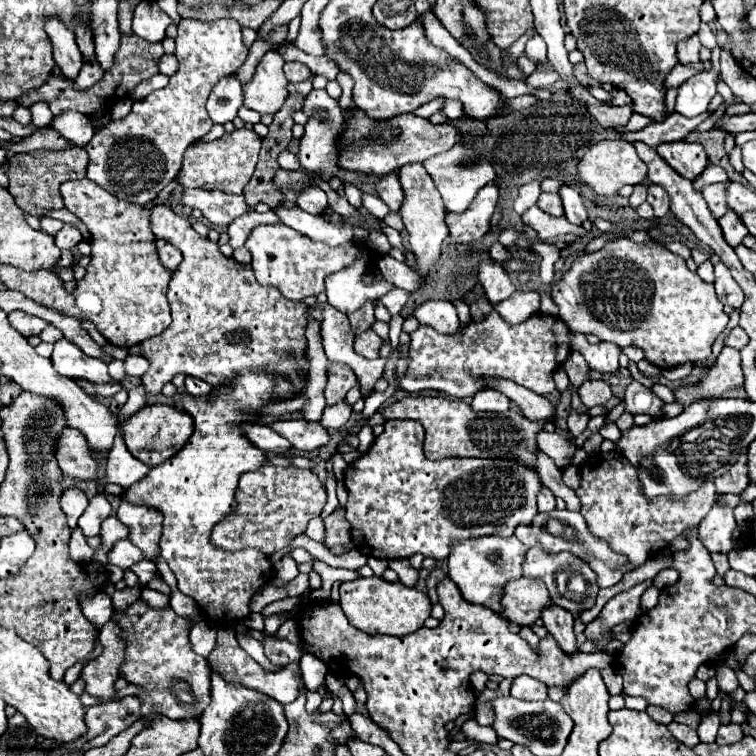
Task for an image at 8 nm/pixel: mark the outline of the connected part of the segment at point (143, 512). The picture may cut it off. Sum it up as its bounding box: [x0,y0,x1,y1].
[116,500,162,562]

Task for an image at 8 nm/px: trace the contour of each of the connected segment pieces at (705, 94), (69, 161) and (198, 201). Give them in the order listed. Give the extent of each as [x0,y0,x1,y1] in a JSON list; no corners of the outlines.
[[676,70,716,118],[2,146,88,216],[182,190,248,226]]

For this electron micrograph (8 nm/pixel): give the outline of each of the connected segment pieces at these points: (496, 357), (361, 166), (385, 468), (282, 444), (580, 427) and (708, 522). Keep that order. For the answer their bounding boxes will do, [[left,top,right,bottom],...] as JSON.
[[400,312,570,398],[340,110,462,176],[346,420,542,562],[240,424,290,454],[568,410,590,436],[698,502,736,554]]

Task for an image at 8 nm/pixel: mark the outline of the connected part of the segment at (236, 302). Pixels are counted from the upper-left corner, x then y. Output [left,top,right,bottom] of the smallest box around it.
[142,206,306,398]

